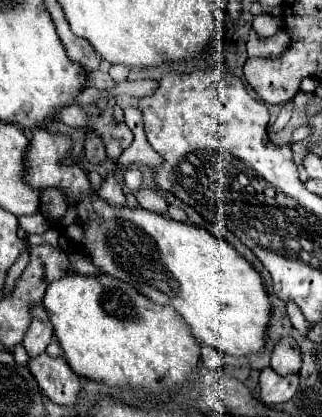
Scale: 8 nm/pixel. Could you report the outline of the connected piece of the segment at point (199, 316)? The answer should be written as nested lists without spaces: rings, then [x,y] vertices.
[[[43,128],[33,130],[31,172],[27,174],[27,180],[31,180],[41,190],[47,190],[51,186],[61,186],[63,192],[67,194],[69,210],[65,218],[57,222],[59,230],[69,240],[81,244],[91,256],[91,262],[99,266],[105,274],[133,284],[143,296],[147,296],[157,304],[173,306],[183,316],[183,320],[191,326],[193,336],[203,344],[213,346],[237,358],[249,354],[261,354],[265,348],[265,330],[269,326],[271,302],[263,286],[261,274],[247,262],[247,258],[243,258],[229,242],[207,232],[205,228],[177,222],[171,220],[169,216],[161,216],[143,208],[131,210],[127,206],[125,208],[107,206],[95,192],[91,192],[89,180],[77,164],[69,164],[69,166],[59,164],[59,160],[69,156],[69,150],[71,150],[71,140],[67,136],[51,134]]]

